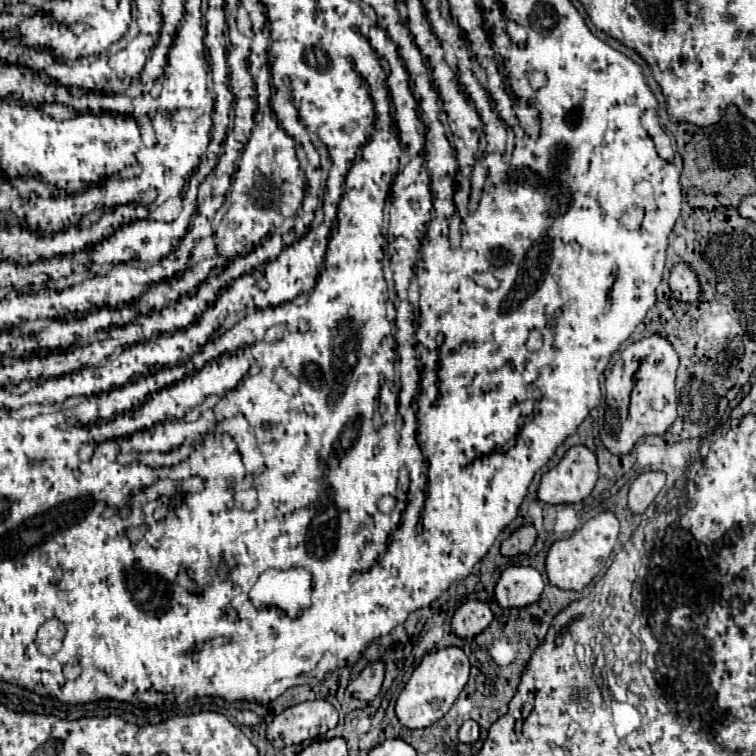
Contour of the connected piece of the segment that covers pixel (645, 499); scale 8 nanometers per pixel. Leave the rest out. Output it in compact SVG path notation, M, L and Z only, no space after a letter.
M646 471L634 479L630 485L630 497L628 507L632 513L644 513L646 507L654 501L658 491L662 489L666 481L666 473L662 471Z

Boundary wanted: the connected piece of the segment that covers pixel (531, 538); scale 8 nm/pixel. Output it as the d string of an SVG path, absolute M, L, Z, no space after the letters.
M522 525L508 539L502 541L500 551L502 551L502 555L526 553L534 545L534 541L536 541L536 529L534 529L534 525Z

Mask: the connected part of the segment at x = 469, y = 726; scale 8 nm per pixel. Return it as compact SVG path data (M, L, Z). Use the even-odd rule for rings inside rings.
M472 719L464 721L460 731L458 731L458 739L462 743L476 743L478 737L480 737L480 725L476 721L472 721Z

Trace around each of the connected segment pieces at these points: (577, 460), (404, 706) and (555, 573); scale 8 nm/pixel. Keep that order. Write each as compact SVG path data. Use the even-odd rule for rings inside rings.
M586 445L570 447L560 463L542 475L538 499L550 505L580 503L598 479L596 453Z
M444 647L434 653L424 655L420 665L414 669L410 681L396 701L396 715L400 723L408 729L424 729L442 719L460 691L464 689L470 675L470 663L466 653L460 647Z
M602 511L600 515L588 519L568 539L554 541L546 555L546 573L550 583L560 589L572 589L572 591L582 591L586 585L590 585L612 553L612 547L618 541L618 529L620 525L616 515L612 511Z

